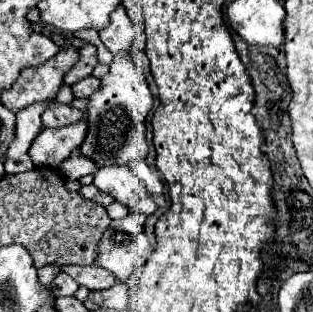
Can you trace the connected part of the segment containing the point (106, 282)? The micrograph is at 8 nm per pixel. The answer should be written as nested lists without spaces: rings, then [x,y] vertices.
[[[69,266],[69,268],[65,268],[65,272],[71,274],[81,286],[85,286],[89,290],[107,290],[117,282],[115,276],[111,272],[105,272],[105,268],[101,268],[101,266],[93,266],[93,268]]]

